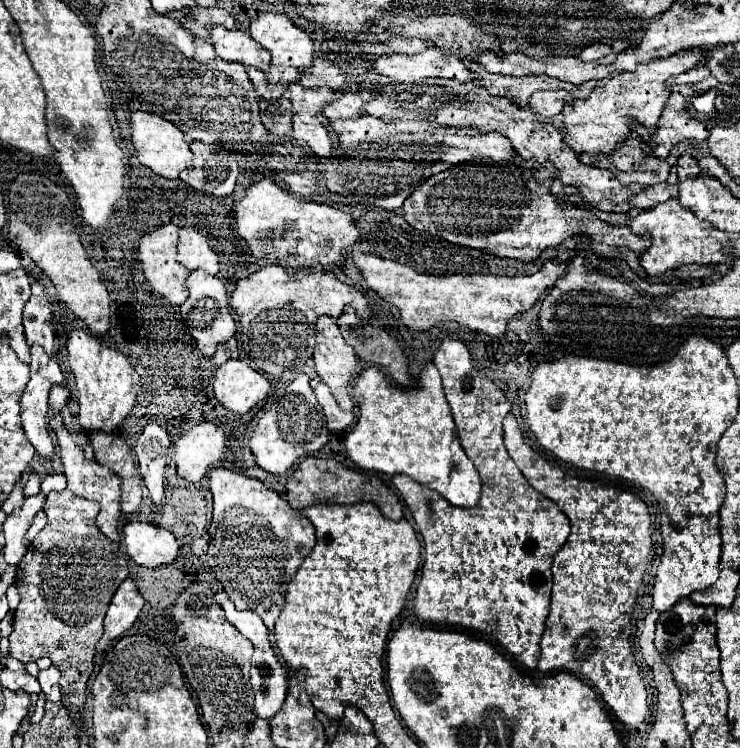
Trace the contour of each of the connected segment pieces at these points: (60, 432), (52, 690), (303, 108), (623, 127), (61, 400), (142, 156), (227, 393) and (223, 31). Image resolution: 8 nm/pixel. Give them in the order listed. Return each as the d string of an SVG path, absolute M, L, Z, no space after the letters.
M52 417L50 419L50 427L56 431L56 443L60 449L60 459L64 465L64 475L68 479L68 489L84 499L94 499L100 503L100 513L96 517L96 525L98 529L112 541L118 541L118 521L120 521L120 477L116 473L110 473L108 467L98 465L96 461L90 461L84 457L82 449L70 439L66 427L62 425L60 417Z
M54 665L40 671L38 681L40 681L42 693L46 695L48 701L58 701L60 699L60 671Z
M292 83L288 88L287 98L293 105L293 111L298 117L294 117L294 133L297 139L302 139L310 145L314 155L320 157L332 157L334 153L334 137L328 129L327 118L322 115L324 107L332 101L334 97L334 89L328 87L321 88L304 88L299 84Z
M692 49L692 51L670 55L666 59L654 59L650 63L642 63L632 73L628 71L614 73L606 85L594 87L586 99L576 99L574 103L564 105L562 109L564 143L578 155L580 153L590 153L590 155L610 153L618 141L624 141L628 137L630 117L652 133L658 127L660 113L670 95L670 89L664 85L664 81L672 75L692 69L698 61L700 61L700 53L698 49Z
M62 385L52 387L52 391L50 391L50 407L54 411L60 411L68 403L68 397L70 397L70 391L66 387L62 387Z
M134 111L130 115L130 121L132 121L132 143L122 145L124 161L128 163L128 167L130 167L130 163L134 165L136 153L138 153L138 161L142 165L152 169L156 175L162 175L168 179L178 179L182 169L192 167L190 145L184 141L184 133L176 125L172 125L170 121L164 121L162 117L158 117L154 113L146 113L146 111Z
M240 359L226 361L214 373L214 395L228 411L248 413L268 391L268 379Z
M226 27L212 29L212 43L220 57L226 61L236 61L246 67L256 67L260 71L268 71L270 67L270 53L262 49L248 33L244 31L230 31Z

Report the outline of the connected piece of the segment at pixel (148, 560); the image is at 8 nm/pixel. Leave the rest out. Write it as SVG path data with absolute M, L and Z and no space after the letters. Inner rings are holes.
M132 521L124 527L124 543L136 565L160 567L172 563L180 553L180 541L148 521Z

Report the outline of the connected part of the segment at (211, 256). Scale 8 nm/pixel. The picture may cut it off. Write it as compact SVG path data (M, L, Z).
M196 223L184 229L180 231L176 261L188 269L202 267L210 275L220 275L220 255L212 249L212 237L206 237Z

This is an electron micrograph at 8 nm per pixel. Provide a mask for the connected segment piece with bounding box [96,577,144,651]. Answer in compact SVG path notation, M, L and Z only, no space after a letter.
M128 577L126 581L120 583L116 595L112 597L112 603L104 619L104 637L98 641L96 651L104 651L110 641L122 637L128 631L138 619L142 605L144 605L144 599L138 593L134 581Z

